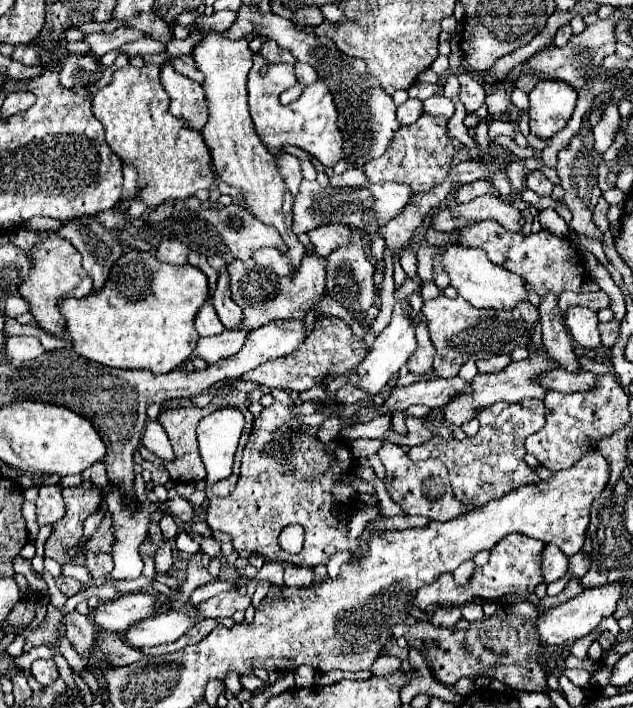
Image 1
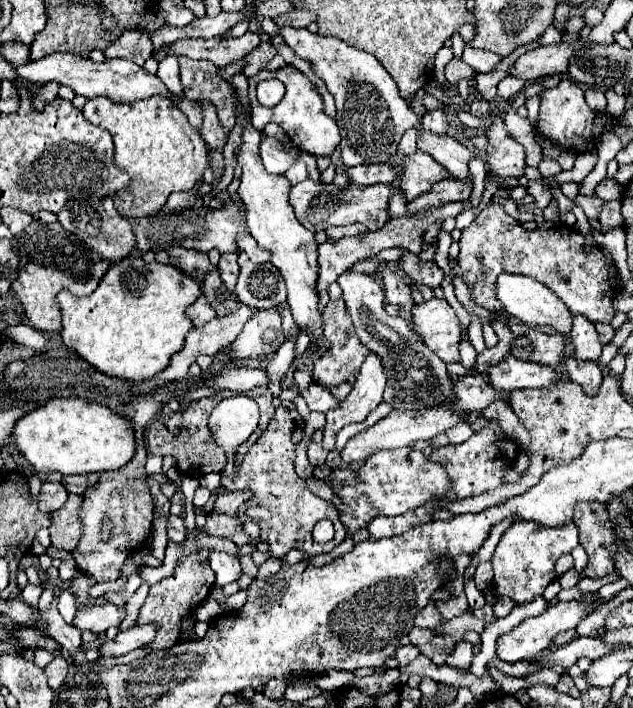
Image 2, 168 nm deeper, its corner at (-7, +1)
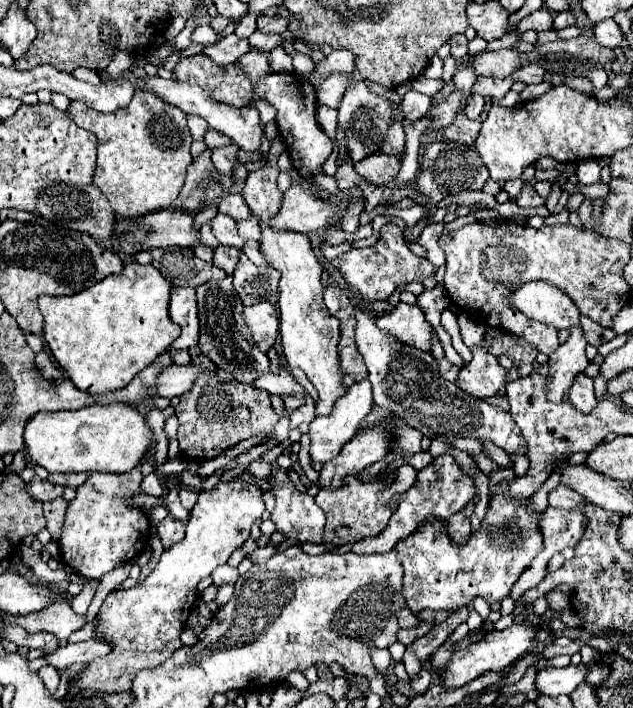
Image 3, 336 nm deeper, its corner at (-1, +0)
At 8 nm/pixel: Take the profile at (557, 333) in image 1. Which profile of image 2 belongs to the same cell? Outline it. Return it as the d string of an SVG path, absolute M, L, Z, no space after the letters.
M566 356L562 360L562 364L564 364L566 372L568 372L568 378L572 382L582 384L582 388L584 388L586 394L592 396L594 392L598 392L598 386L602 382L602 370L600 370L600 366L596 362L580 360L576 356Z

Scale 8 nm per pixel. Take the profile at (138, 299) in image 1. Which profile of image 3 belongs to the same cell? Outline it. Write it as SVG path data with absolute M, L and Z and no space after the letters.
M132 261L120 275L110 275L76 295L38 297L38 309L44 315L44 339L58 365L68 373L76 389L92 395L102 395L106 391L126 387L142 369L154 363L154 359L162 355L174 339L178 339L180 329L168 317L170 289L172 285L152 265L140 265Z

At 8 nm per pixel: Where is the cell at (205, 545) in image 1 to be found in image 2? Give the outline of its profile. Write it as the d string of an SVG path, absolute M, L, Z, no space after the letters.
M212 550L210 568L216 574L216 586L226 586L230 582L236 582L242 574L240 560L236 556L230 556L230 554L220 552L220 550Z

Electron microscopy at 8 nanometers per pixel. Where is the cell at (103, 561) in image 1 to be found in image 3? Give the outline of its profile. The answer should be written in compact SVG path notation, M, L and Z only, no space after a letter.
M134 467L132 471L120 473L120 475L116 475L116 473L90 473L86 483L76 489L76 497L68 505L68 511L66 511L66 521L64 521L62 537L60 537L60 551L62 551L64 565L68 565L72 571L80 573L86 579L98 581L102 575L106 575L108 571L112 571L120 563L134 559L146 547L148 537L150 537L148 517L142 509L128 507L124 503L126 497L140 493L140 481L142 481L140 467Z

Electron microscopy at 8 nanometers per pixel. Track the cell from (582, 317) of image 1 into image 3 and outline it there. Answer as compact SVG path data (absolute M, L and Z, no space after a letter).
M580 325L572 327L572 335L566 343L562 343L548 359L548 393L546 399L550 403L560 403L566 399L566 393L574 381L576 375L584 373L588 367L586 359L586 341Z

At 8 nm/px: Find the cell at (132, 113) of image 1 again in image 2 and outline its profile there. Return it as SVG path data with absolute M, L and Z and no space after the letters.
M96 96L86 102L82 112L92 124L106 128L112 134L114 164L130 176L126 192L132 194L132 200L118 200L118 192L114 194L120 216L152 216L166 204L166 198L172 192L192 190L196 182L202 180L208 168L208 144L168 96L152 96L130 104L116 104L108 96Z

